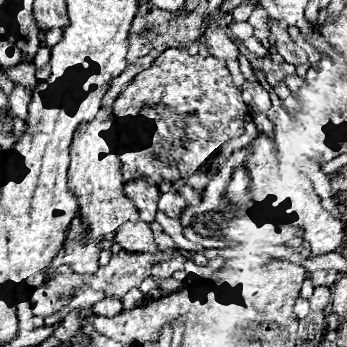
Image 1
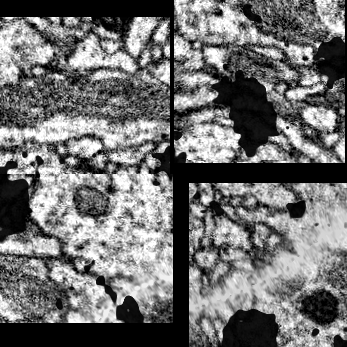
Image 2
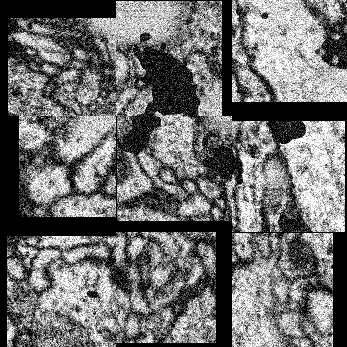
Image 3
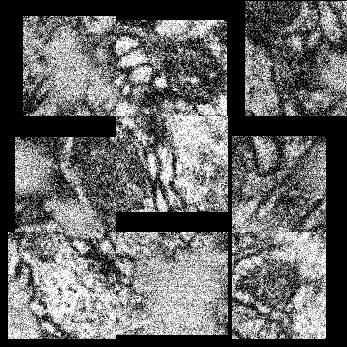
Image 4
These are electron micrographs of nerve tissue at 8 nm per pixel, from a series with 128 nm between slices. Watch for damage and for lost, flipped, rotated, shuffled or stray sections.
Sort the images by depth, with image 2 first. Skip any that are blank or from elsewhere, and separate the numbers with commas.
2, 4, 1, 3

